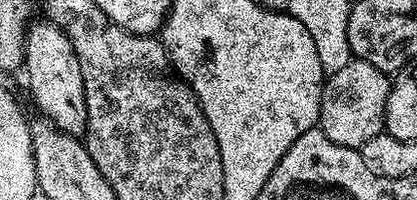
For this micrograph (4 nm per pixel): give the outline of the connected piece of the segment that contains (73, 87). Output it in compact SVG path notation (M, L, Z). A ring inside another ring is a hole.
M32 22L25 32L25 72L31 95L39 106L38 114L46 117L57 130L76 137L87 134L85 85L81 81L81 65L67 34L56 23Z

